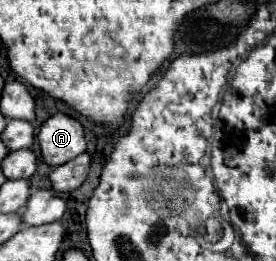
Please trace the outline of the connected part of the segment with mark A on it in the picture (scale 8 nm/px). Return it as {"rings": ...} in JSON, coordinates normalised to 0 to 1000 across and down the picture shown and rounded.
{"rings":[[[196,437],[138,498],[138,552],[152,621],[217,636],[312,575],[297,475],[239,437]]]}

